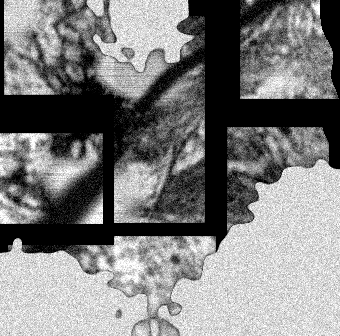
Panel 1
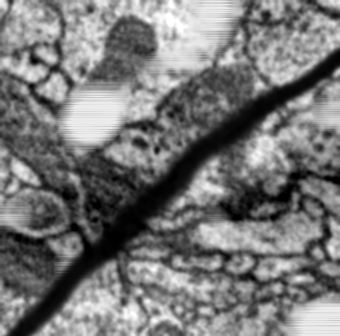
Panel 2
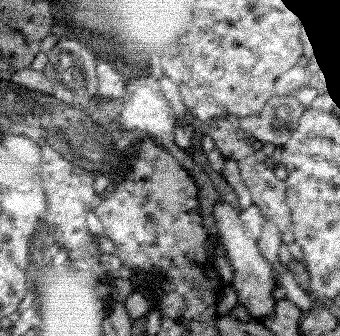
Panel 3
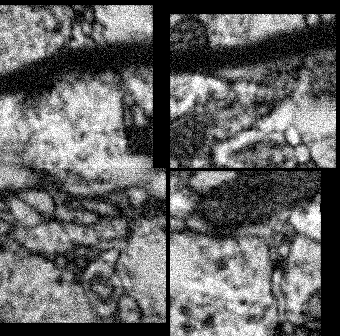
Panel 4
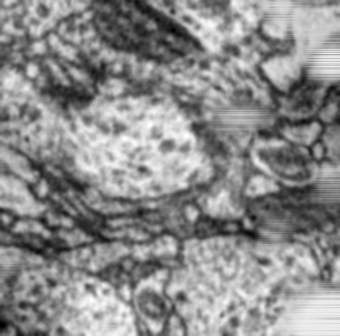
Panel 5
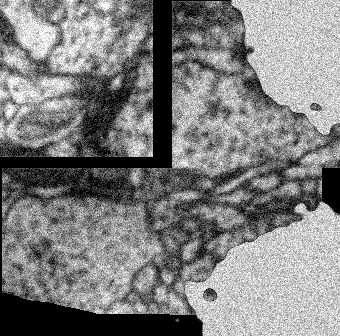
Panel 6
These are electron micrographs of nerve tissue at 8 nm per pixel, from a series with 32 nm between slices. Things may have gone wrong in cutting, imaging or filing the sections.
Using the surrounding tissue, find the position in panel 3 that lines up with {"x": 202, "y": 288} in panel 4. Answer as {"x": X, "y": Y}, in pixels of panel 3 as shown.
{"x": 205, "y": 44}

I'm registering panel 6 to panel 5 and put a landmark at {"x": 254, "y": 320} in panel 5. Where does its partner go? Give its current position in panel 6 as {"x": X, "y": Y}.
{"x": 66, "y": 272}

